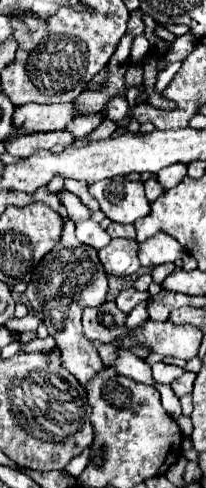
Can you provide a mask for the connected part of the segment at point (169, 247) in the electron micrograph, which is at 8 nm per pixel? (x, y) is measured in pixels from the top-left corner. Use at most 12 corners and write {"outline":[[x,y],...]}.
{"outline":[[169,234],[139,246],[141,266],[175,262],[185,254]]}

